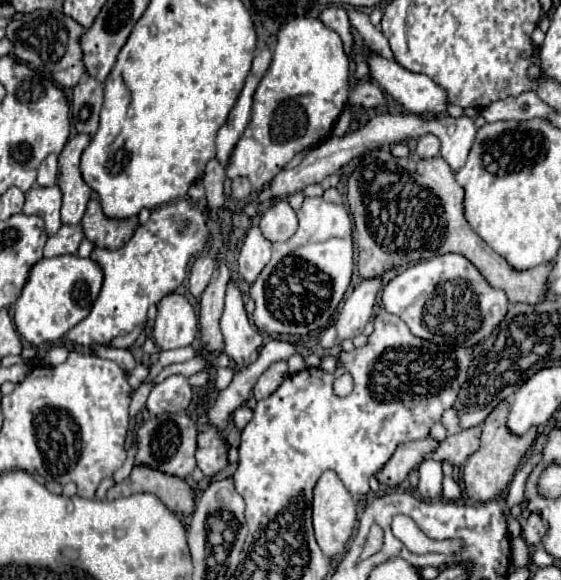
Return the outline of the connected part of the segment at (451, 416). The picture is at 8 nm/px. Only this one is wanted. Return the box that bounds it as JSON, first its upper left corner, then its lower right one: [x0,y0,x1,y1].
[441,409,461,433]

